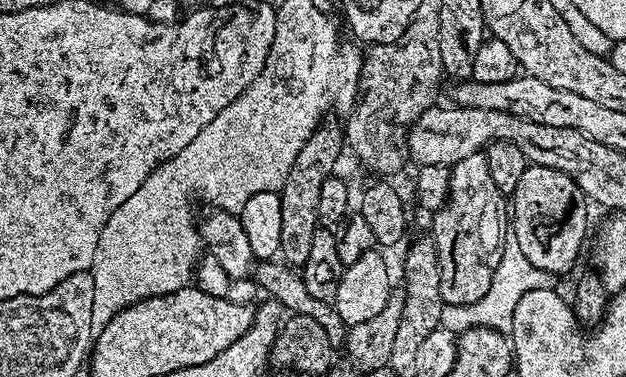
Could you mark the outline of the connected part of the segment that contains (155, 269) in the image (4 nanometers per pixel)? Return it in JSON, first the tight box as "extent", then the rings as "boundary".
{"extent":[90,30,364,329],"boundary":[[[274,30],[270,54],[258,78],[250,82],[250,86],[233,104],[226,106],[226,110],[198,130],[200,178],[186,178],[186,164],[171,164],[167,160],[156,167],[142,185],[110,214],[99,235],[98,249],[95,250],[90,269],[94,288],[91,322],[95,329],[103,328],[110,318],[138,301],[174,293],[193,281],[196,262],[202,254],[202,243],[196,218],[194,222],[192,214],[192,194],[212,204],[210,206],[213,209],[236,214],[250,198],[254,198],[254,194],[279,192],[299,150],[325,119],[324,111],[331,104],[337,104],[343,110],[351,109],[356,103],[356,87],[360,81],[364,56],[355,43],[343,44],[341,38],[339,31]]]}

